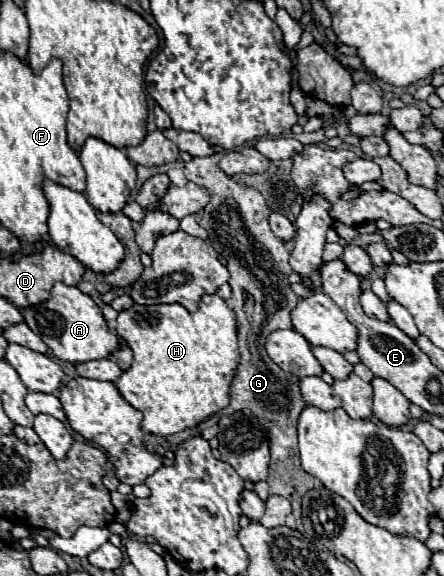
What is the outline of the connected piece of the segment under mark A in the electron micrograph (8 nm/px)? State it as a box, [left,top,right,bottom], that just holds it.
[20,283,118,363]

